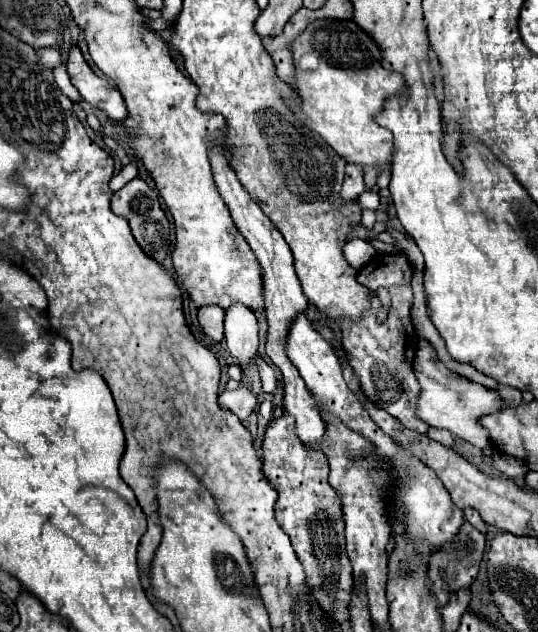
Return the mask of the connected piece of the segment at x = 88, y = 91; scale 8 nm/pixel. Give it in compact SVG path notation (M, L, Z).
M72 46L68 52L66 70L70 74L72 84L78 88L78 92L88 104L106 112L106 116L114 122L122 122L126 118L126 104L122 100L122 94L108 80L92 72L78 46Z

